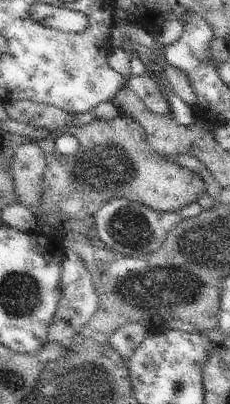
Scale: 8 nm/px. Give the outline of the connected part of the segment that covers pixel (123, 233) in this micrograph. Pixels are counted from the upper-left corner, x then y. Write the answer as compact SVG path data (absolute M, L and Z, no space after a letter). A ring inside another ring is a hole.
M118 198L105 203L95 215L95 228L91 233L95 243L103 245L112 251L117 251L118 255L137 257L141 260L144 256L149 256L158 251L165 243L169 231L172 231L179 223L185 219L195 218L200 215L201 210L197 202L187 205L181 211L171 211L168 213L157 212L141 203L133 203L126 198Z

